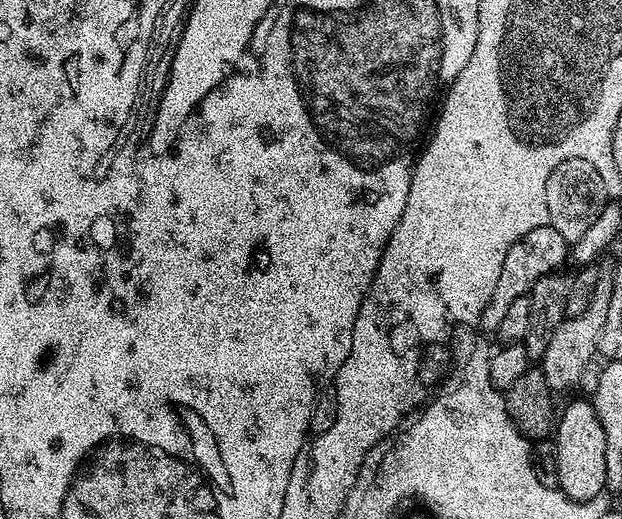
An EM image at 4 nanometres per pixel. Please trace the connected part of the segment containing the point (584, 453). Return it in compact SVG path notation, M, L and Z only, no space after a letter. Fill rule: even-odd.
M590 401L571 402L564 410L562 407L553 430L553 441L557 452L558 489L575 502L598 499L599 493L605 490L605 433Z

